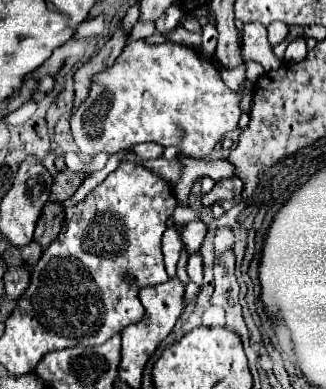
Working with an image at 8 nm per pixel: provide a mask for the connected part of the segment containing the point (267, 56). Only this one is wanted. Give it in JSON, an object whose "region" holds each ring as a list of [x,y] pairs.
{"region":[[[258,22],[244,26],[244,60],[262,64],[266,72],[280,66],[280,60],[274,56],[272,44],[266,38],[266,28]]]}

